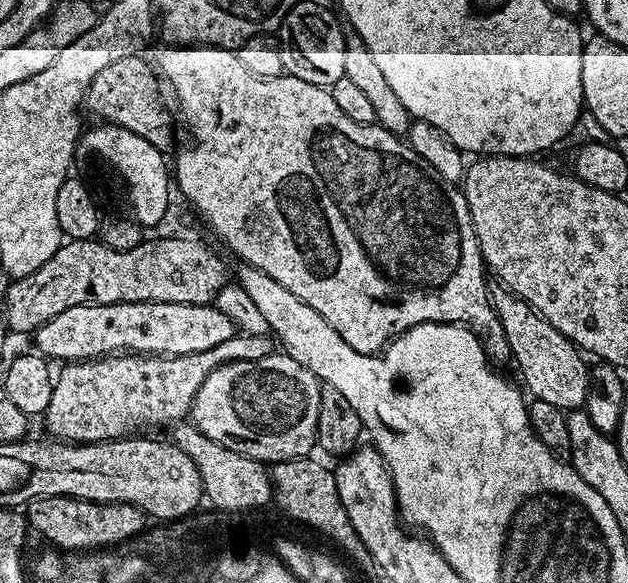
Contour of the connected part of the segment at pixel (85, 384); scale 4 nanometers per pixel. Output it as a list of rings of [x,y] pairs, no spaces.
[[[234,334],[227,342],[211,346],[199,354],[182,356],[147,356],[144,354],[114,354],[98,356],[96,360],[75,360],[64,365],[53,381],[51,402],[43,414],[43,421],[49,427],[48,435],[58,440],[75,444],[98,444],[101,440],[119,440],[140,433],[141,428],[157,428],[160,424],[176,425],[184,421],[193,411],[195,394],[209,374],[219,366],[231,362],[255,362],[259,358],[274,355],[275,340],[272,335],[247,336]]]

